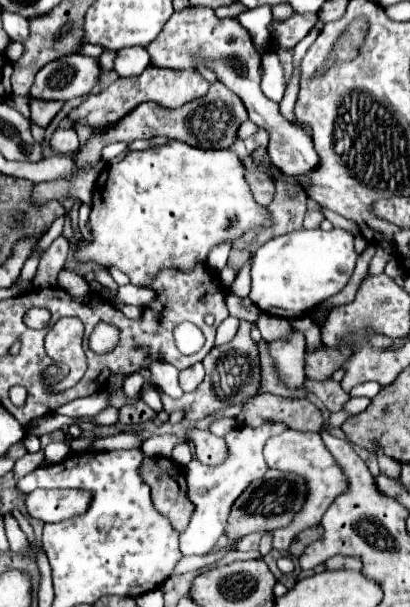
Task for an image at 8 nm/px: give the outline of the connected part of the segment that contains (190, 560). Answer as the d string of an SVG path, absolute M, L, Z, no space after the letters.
M220 551L220 553L212 553L212 555L208 555L208 557L182 557L180 563L178 563L178 567L174 567L172 575L178 575L178 573L182 575L182 573L186 573L186 571L196 571L196 569L208 567L208 565L216 563L222 555L224 555L224 551Z

